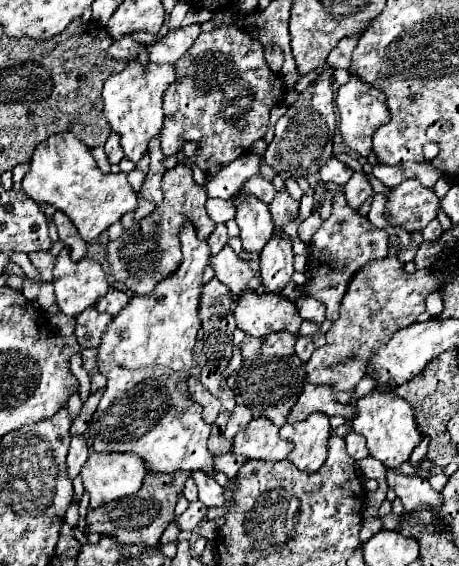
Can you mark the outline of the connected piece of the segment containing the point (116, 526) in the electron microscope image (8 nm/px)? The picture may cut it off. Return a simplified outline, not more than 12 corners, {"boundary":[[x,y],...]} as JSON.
{"boundary":[[188,472],[142,488],[90,510],[88,530],[158,546]]}

